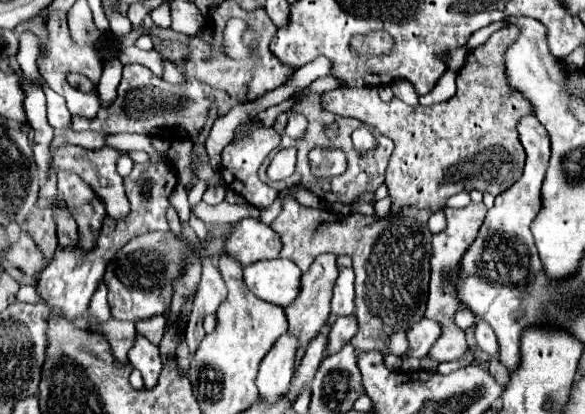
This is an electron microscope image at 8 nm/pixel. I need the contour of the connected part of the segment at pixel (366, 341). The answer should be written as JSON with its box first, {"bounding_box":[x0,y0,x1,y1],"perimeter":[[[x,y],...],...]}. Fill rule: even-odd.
{"bounding_box":[272,26,532,351],"perimeter":[[[504,26],[502,30],[494,32],[482,46],[468,52],[464,66],[456,76],[456,94],[446,104],[434,106],[411,107],[394,97],[392,102],[382,102],[375,86],[360,88],[339,87],[322,94],[322,106],[346,118],[356,118],[380,134],[392,138],[396,144],[390,164],[386,168],[386,186],[392,198],[392,212],[386,218],[374,216],[336,216],[324,210],[314,210],[300,206],[294,198],[286,198],[282,212],[272,224],[272,230],[282,240],[282,258],[292,260],[302,272],[310,268],[316,256],[328,252],[334,256],[348,254],[352,258],[352,268],[356,274],[356,320],[358,320],[358,334],[352,338],[352,346],[360,350],[372,350],[374,346],[379,351],[387,347],[388,332],[406,328],[410,322],[424,318],[426,310],[426,296],[428,296],[428,280],[430,280],[430,238],[432,234],[426,228],[428,216],[434,210],[446,206],[446,200],[458,192],[490,192],[492,196],[502,194],[508,190],[520,176],[524,168],[524,148],[518,140],[516,124],[522,116],[532,114],[530,102],[516,90],[510,88],[504,74],[504,52],[516,40],[518,28]]]}

